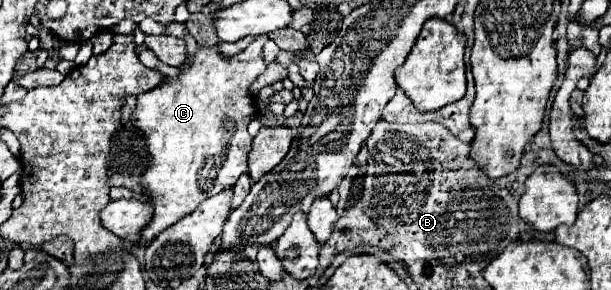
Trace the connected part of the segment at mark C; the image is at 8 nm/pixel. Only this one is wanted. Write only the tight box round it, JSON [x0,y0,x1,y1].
[132,35,268,243]

